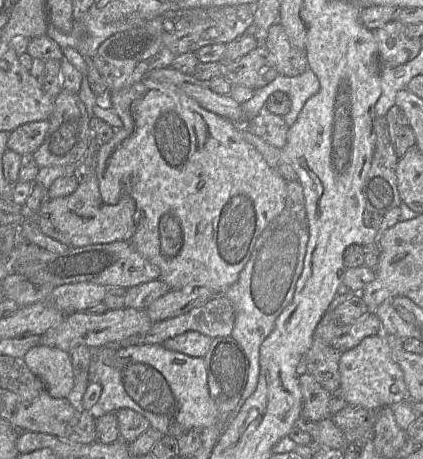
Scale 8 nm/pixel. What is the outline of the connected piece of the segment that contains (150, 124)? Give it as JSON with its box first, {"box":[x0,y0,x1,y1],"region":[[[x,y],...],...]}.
{"box":[96,77,287,295],"region":[[[144,77],[130,87],[109,92],[107,101],[110,102],[111,107],[122,120],[122,127],[115,128],[113,137],[106,143],[101,144],[99,149],[96,177],[102,200],[109,205],[117,204],[121,198],[122,188],[124,194],[133,197],[136,203],[136,211],[133,216],[135,233],[130,243],[142,257],[158,267],[160,271],[159,280],[166,283],[170,290],[207,287],[219,295],[224,295],[224,292],[238,280],[259,235],[285,209],[287,181],[276,169],[270,167],[262,155],[243,138],[242,126],[204,109],[175,85],[155,82]]]}

